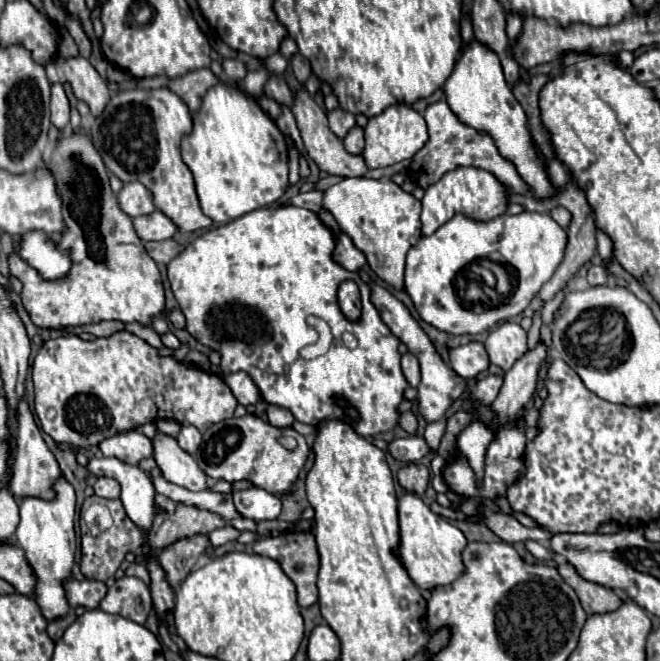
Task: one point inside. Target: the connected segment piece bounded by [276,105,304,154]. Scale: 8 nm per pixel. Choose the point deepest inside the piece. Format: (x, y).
(286, 122)

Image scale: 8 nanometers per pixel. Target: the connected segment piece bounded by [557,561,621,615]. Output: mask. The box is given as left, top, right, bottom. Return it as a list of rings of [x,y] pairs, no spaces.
[[[557,561],[557,571],[561,573],[561,577],[577,591],[583,609],[587,611],[587,615],[593,613],[607,613],[607,611],[615,611],[621,605],[619,595],[609,589],[603,587],[599,583],[591,583],[587,579],[583,579],[575,567],[571,567],[571,563],[567,561]]]

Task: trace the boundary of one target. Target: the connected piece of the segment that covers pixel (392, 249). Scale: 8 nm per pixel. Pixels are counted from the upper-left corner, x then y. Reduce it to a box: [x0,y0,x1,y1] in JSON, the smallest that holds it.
[323,177,421,289]

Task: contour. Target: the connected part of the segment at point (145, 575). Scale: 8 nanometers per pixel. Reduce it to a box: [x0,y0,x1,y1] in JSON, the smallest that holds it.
[125,562,150,586]

